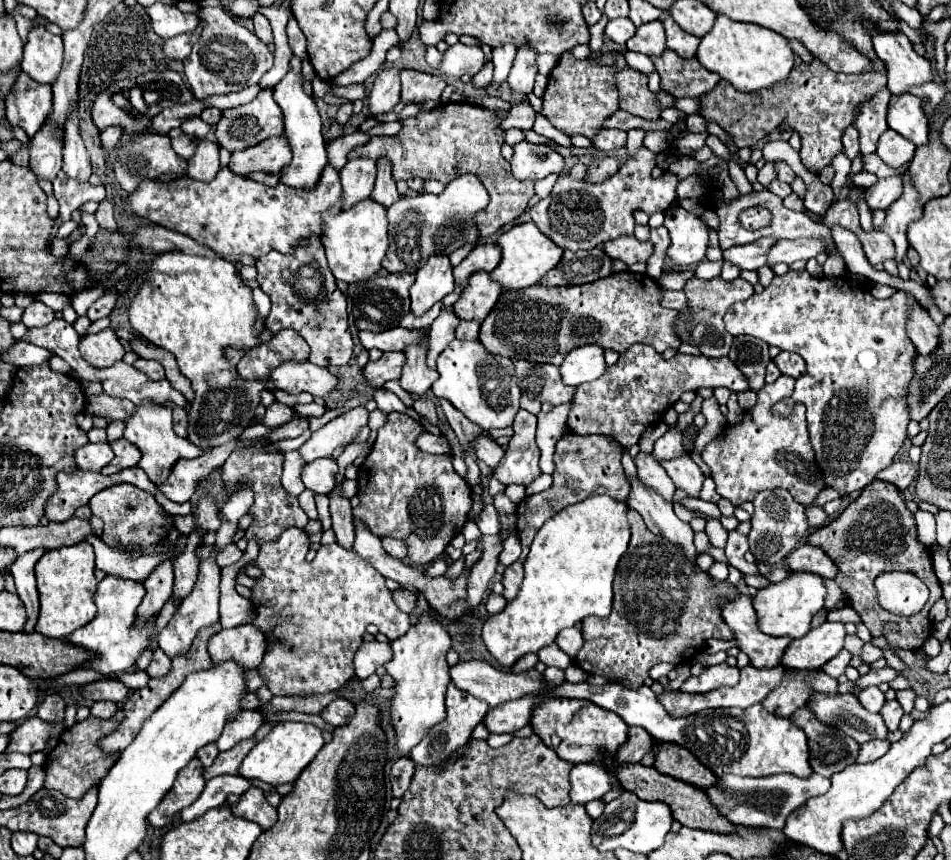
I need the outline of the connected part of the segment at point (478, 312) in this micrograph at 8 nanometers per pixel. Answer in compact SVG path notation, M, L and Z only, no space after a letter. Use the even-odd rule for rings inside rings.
M475 271L469 277L461 297L453 303L453 311L459 319L483 321L497 303L499 295L501 285L497 285L487 271Z

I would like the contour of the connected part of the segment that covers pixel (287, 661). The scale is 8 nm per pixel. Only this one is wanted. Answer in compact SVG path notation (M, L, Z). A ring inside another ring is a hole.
M289 527L279 535L277 541L261 545L257 557L257 567L263 571L263 577L259 579L251 597L257 613L253 625L257 625L267 639L267 653L259 673L273 695L295 697L337 691L355 675L353 657L363 643L365 627L369 623L377 625L379 631L389 637L389 641L399 639L411 627L409 615L393 603L393 593L385 587L385 577L355 551L347 551L339 543L331 543L319 547L317 557L311 563L305 559L307 551L309 537L301 529Z

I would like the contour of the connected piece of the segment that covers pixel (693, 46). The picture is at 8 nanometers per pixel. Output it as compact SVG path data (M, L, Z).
M667 17L663 21L663 25L665 25L665 33L667 33L667 47L673 49L683 59L695 57L695 51L697 51L701 39L695 37L695 35L685 33L671 17Z

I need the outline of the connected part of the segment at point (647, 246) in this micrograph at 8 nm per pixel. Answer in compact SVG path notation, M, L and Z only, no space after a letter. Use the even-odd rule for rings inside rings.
M625 235L625 237L617 237L611 241L603 243L605 253L609 253L611 259L619 259L625 265L633 265L633 263L647 263L647 259L653 253L653 243L651 241L637 241L635 235Z

